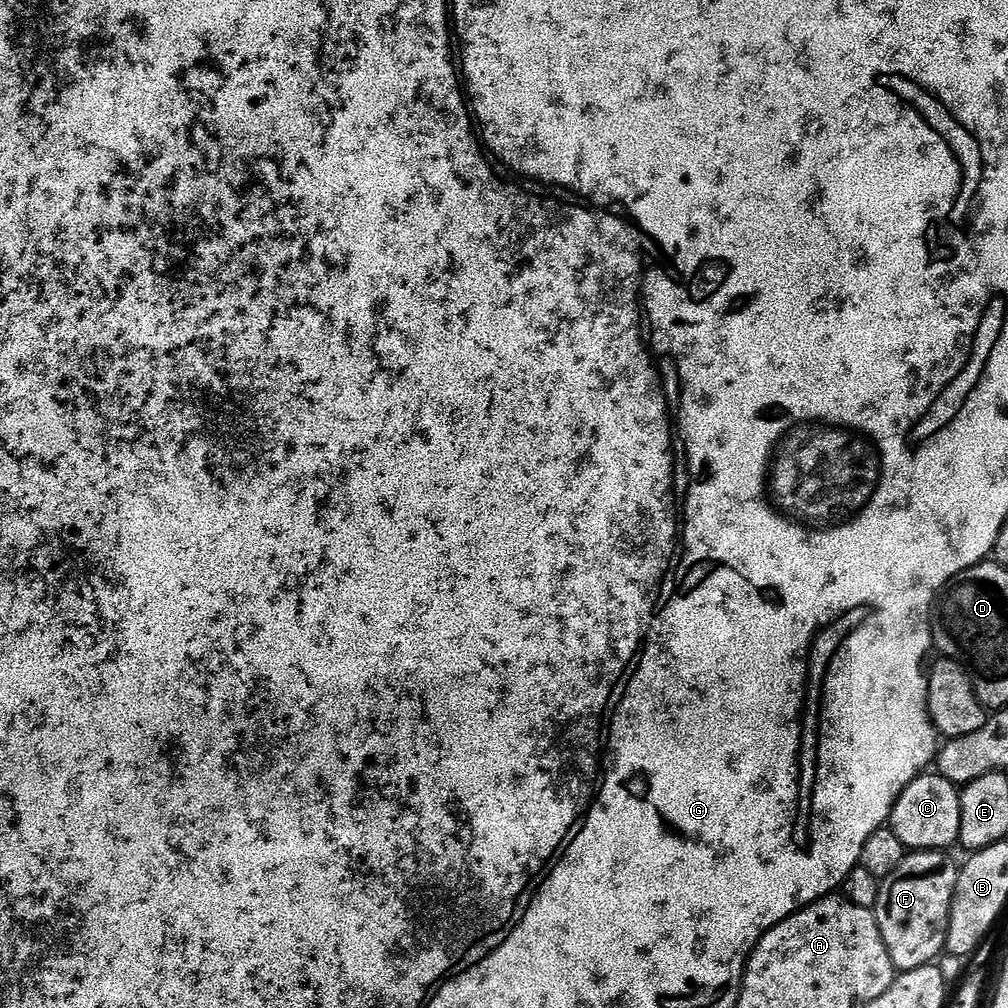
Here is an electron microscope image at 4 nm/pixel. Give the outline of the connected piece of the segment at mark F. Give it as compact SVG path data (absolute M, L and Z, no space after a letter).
M937 849L911 851L904 856L891 874L883 877L879 883L873 912L883 944L897 971L909 972L921 968L922 965L932 964L934 958L945 949L950 904L959 871L959 867L956 864L954 866L945 856L947 855L943 851Z

